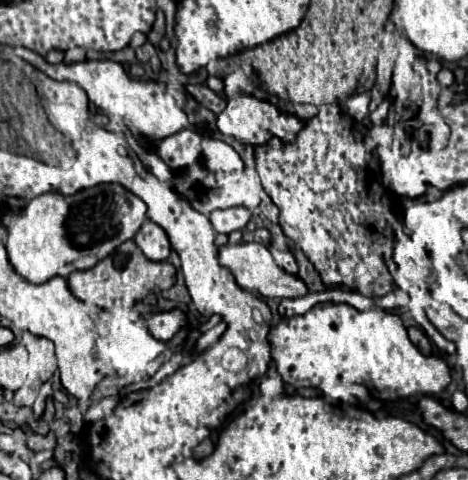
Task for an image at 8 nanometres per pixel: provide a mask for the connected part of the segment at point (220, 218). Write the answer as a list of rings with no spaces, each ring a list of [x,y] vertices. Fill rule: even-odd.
[[[232,207],[232,209],[222,209],[222,211],[212,211],[210,213],[210,223],[216,233],[232,233],[236,229],[244,229],[246,223],[250,221],[252,213],[244,207]]]

